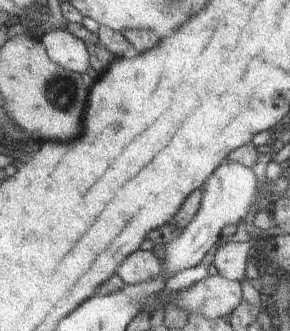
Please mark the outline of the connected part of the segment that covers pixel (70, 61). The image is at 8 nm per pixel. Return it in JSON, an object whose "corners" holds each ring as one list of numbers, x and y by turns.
{"corners":[[44,30,41,40,55,63,80,74,89,71,89,48,69,30]]}

